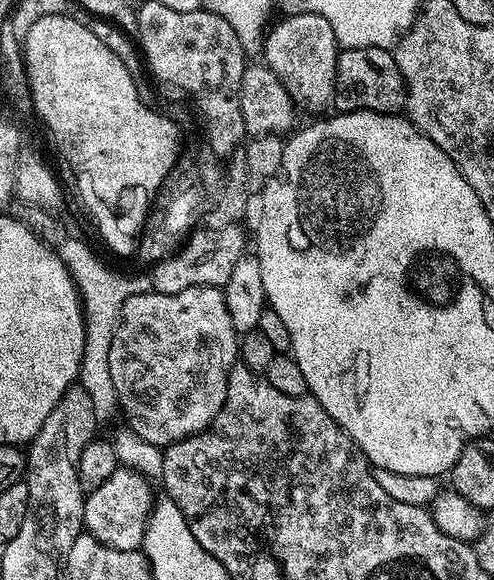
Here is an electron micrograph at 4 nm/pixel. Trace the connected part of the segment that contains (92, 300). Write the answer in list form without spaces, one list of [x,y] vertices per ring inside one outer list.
[[[68,236],[57,248],[57,253],[67,271],[71,273],[83,303],[83,323],[87,335],[77,382],[89,396],[96,423],[103,424],[114,414],[120,413],[117,388],[113,388],[113,376],[109,372],[109,344],[113,344],[115,325],[119,323],[119,313],[125,300],[129,300],[129,296],[146,294],[151,290],[151,276],[150,273],[143,272],[136,278],[126,278],[125,275],[110,270],[81,239],[75,236]]]

